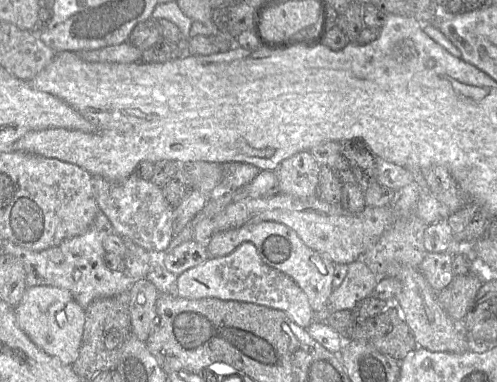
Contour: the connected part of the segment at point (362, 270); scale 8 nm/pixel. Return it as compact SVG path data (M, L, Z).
M362 259L348 266L347 275L342 284L333 289L326 307L330 312L353 310L356 304L371 296L379 277L374 274Z

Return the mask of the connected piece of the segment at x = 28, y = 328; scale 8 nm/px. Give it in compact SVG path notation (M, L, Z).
M44 285L29 287L15 307L15 316L18 326L42 351L59 359L64 365L75 362L84 330L85 310L68 290Z

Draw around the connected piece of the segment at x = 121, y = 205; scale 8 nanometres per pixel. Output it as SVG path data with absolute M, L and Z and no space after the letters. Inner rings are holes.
M135 173L122 182L111 182L93 176L93 187L100 212L109 219L114 232L123 239L130 239L156 257L162 258L173 239L174 211L174 207L165 199L163 189Z

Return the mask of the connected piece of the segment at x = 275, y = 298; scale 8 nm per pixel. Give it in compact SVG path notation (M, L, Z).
M251 242L241 243L229 255L210 257L198 266L184 271L178 276L177 286L181 298L218 298L281 310L304 329L314 322L314 312L303 290L289 276L266 265Z

